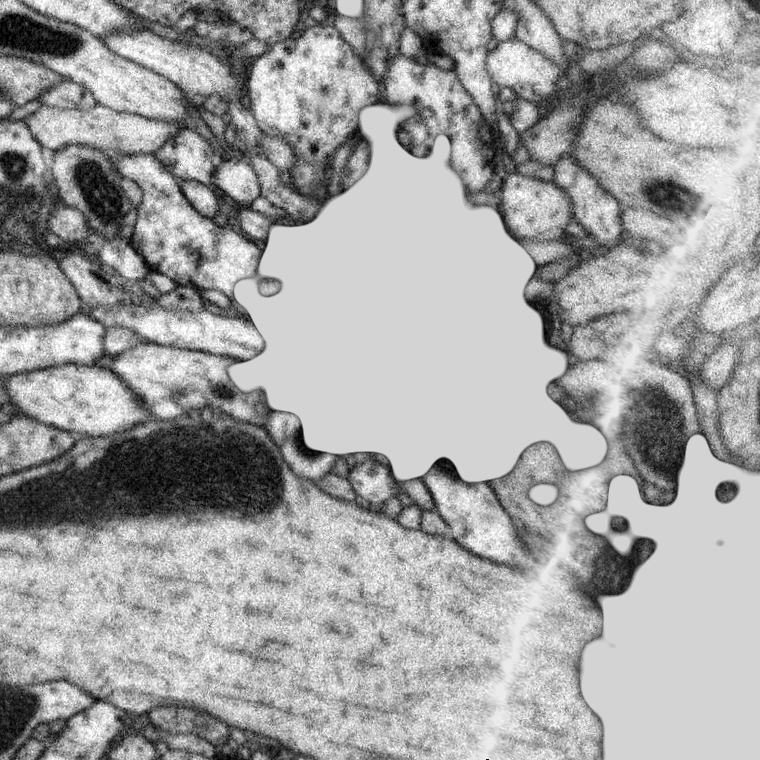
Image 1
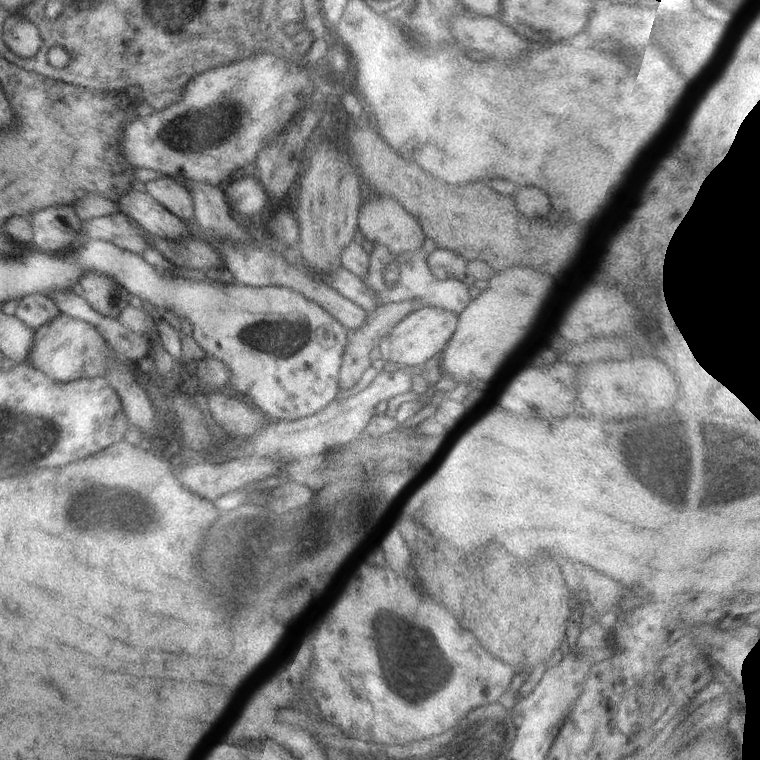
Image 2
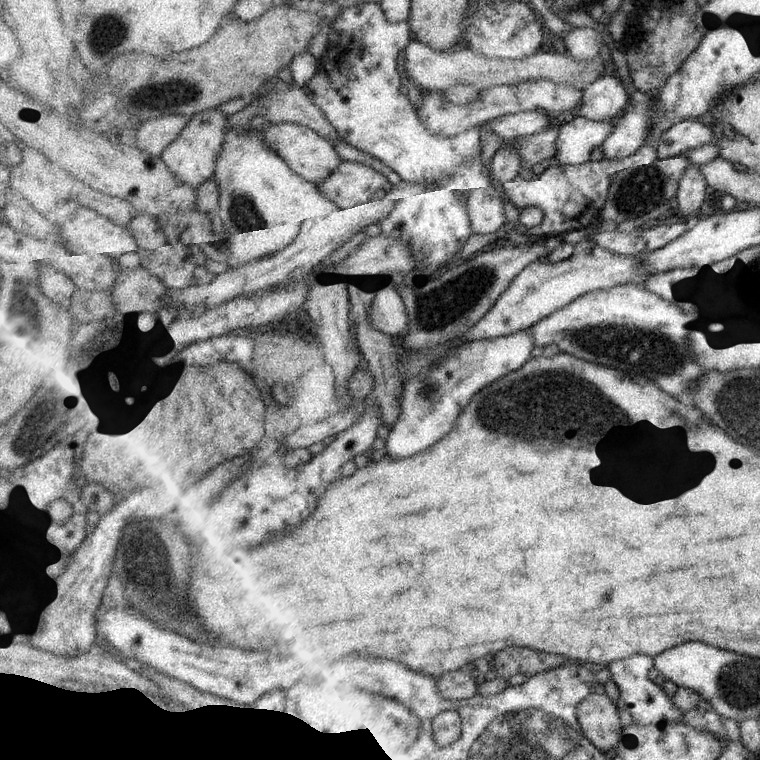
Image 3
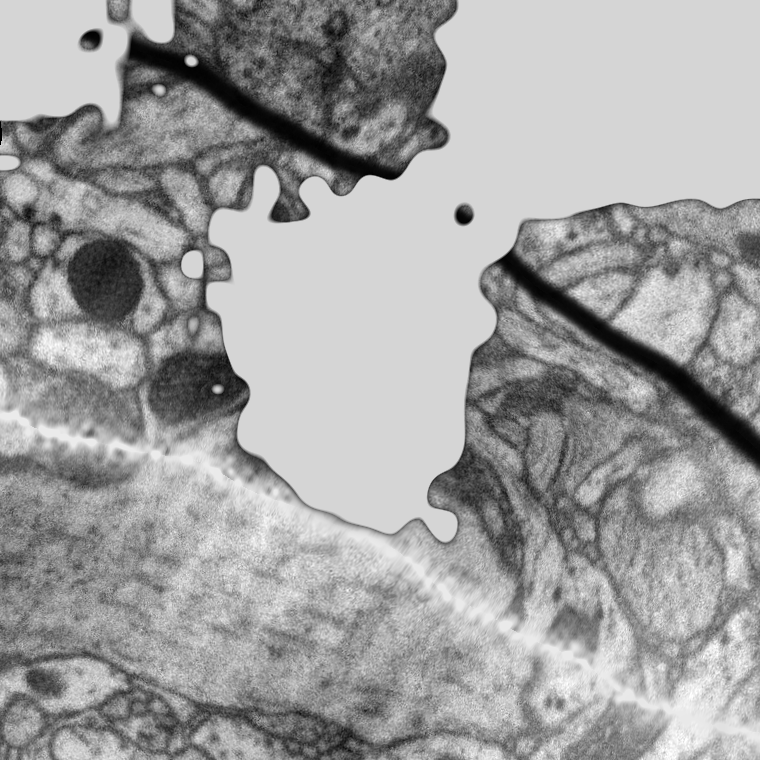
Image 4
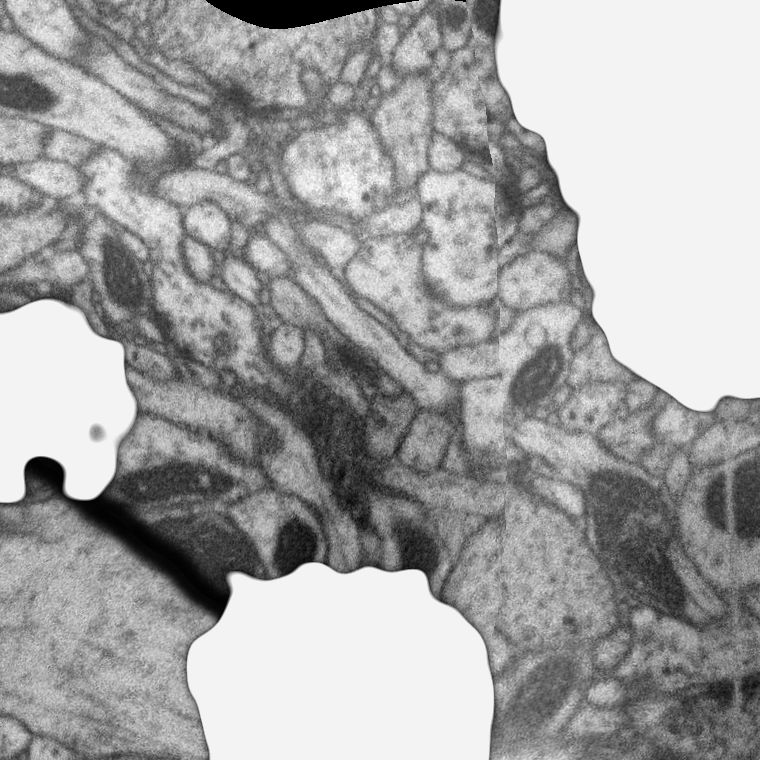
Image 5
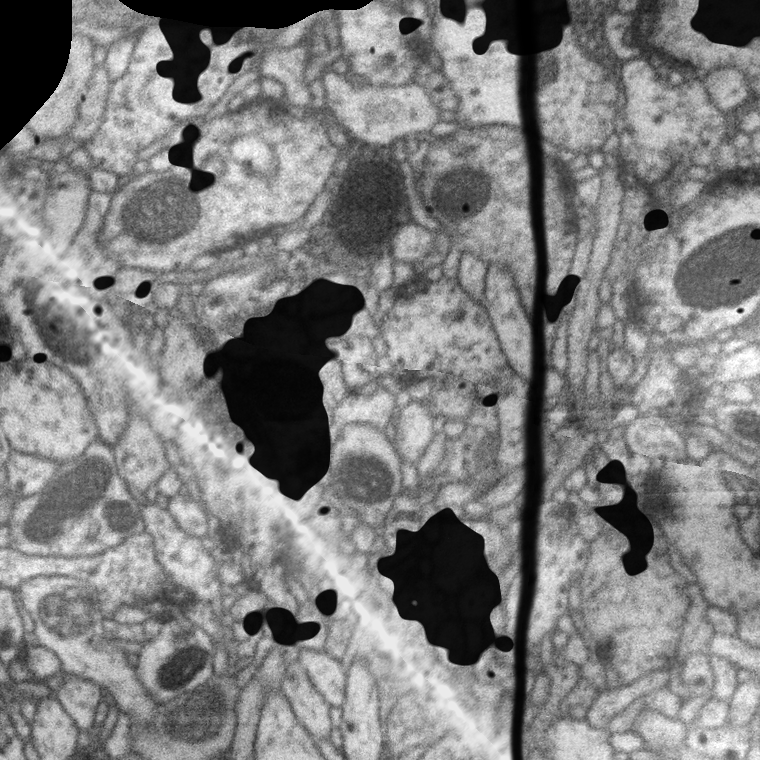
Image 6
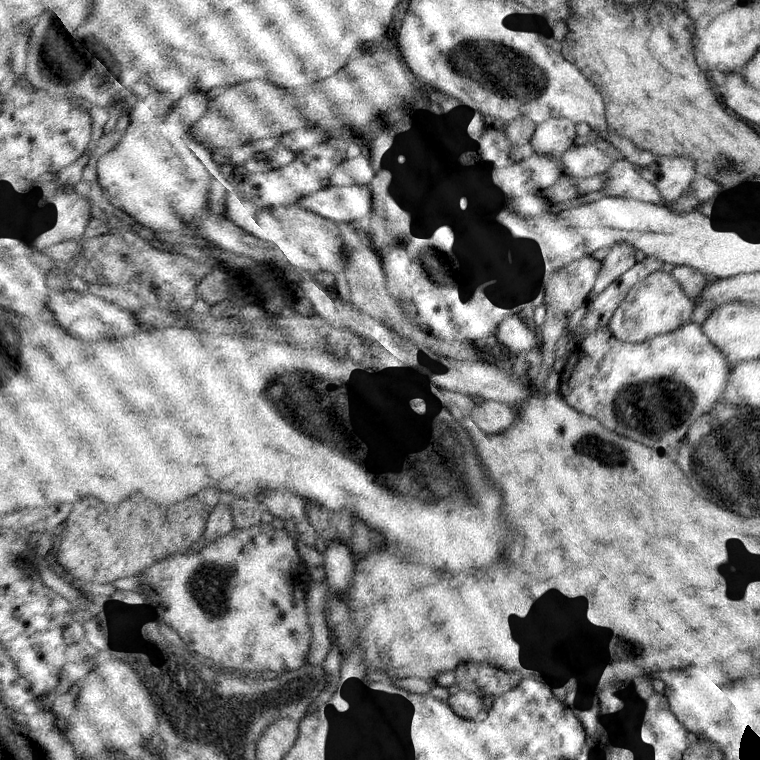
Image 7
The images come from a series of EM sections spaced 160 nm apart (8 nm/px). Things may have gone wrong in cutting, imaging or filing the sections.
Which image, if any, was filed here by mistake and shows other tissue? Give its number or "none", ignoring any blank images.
6

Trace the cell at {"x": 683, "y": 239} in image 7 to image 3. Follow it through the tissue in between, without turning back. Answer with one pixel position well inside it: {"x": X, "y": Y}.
{"x": 356, "y": 87}

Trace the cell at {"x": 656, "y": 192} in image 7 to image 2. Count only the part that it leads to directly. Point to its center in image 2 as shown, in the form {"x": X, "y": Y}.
{"x": 123, "y": 232}

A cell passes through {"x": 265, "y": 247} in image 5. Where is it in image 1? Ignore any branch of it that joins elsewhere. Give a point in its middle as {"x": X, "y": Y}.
{"x": 237, "y": 180}

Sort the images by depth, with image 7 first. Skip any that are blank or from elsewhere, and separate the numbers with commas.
7, 2, 4, 3, 5, 1

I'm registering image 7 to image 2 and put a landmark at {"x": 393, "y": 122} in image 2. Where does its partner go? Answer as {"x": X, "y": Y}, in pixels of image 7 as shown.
{"x": 329, "y": 48}

